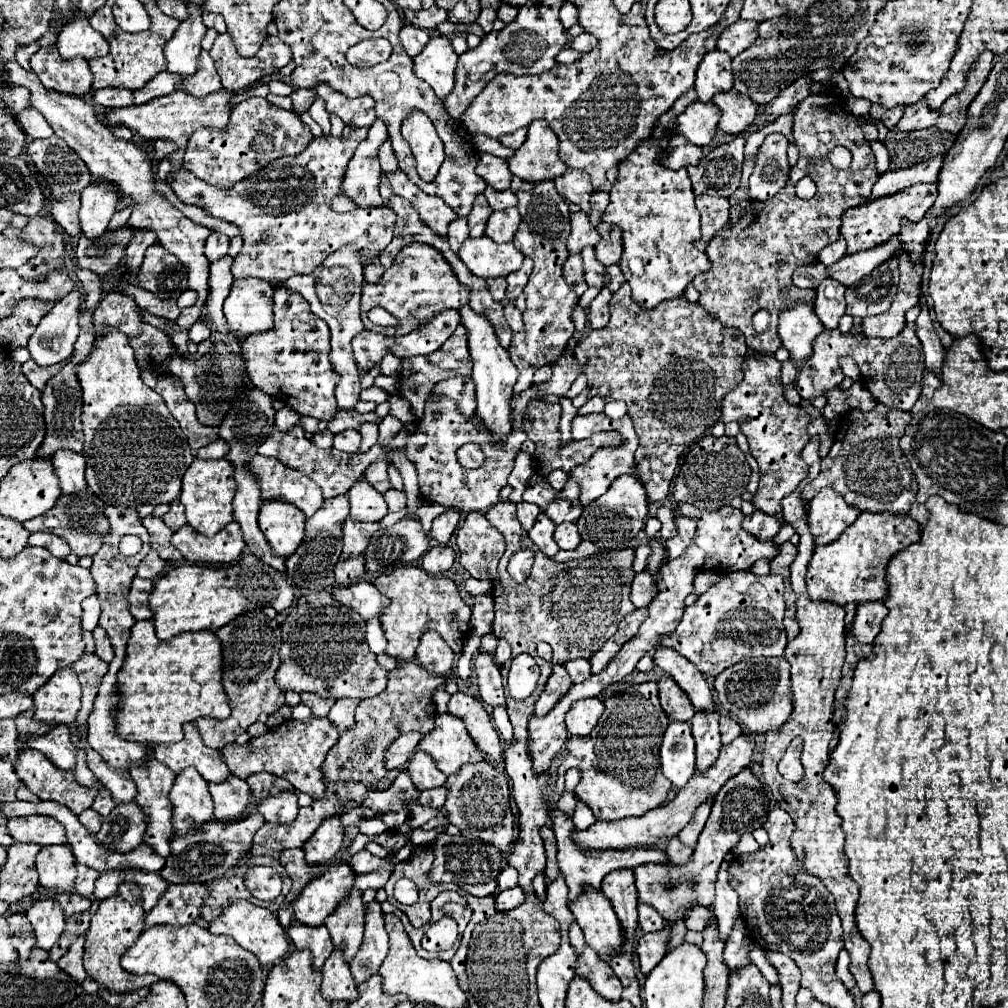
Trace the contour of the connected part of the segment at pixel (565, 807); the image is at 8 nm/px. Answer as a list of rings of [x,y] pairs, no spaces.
[[[563,793],[561,799],[557,801],[557,807],[561,807],[561,811],[565,811],[567,815],[571,815],[575,803],[577,803],[577,797],[573,793]]]

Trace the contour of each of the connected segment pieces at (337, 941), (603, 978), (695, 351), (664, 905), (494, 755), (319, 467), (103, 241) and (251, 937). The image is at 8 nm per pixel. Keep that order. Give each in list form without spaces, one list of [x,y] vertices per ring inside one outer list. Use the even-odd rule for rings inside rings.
[[[351,887],[351,893],[347,893],[347,897],[339,903],[339,909],[335,909],[335,913],[331,913],[331,917],[327,917],[325,921],[331,933],[333,945],[343,949],[347,961],[355,957],[363,941],[365,907],[361,897],[363,897],[363,891]]]
[[[573,923],[569,929],[569,941],[571,941],[575,953],[579,953],[577,975],[587,979],[601,997],[605,997],[609,1001],[619,1001],[621,999],[621,981],[617,979],[617,975],[605,961],[599,961],[599,955],[595,953],[595,949],[591,949],[585,943],[583,931],[579,929],[577,923]]]
[[[623,283],[613,295],[609,309],[609,325],[599,331],[589,331],[577,343],[575,357],[585,369],[591,389],[597,389],[605,401],[627,403],[627,415],[631,417],[639,437],[639,449],[635,451],[639,479],[647,489],[649,501],[661,501],[669,495],[679,455],[687,447],[695,445],[695,441],[699,441],[699,437],[703,437],[711,425],[721,419],[723,397],[743,379],[741,363],[747,355],[745,337],[735,327],[723,327],[699,303],[689,303],[685,297],[667,299],[651,311],[643,309],[635,305],[627,283]]]
[[[743,769],[739,775],[731,777],[715,797],[711,815],[705,823],[705,829],[699,835],[695,845],[693,857],[687,865],[673,867],[673,865],[655,865],[645,863],[635,867],[635,885],[639,891],[639,903],[647,903],[655,907],[665,921],[679,921],[687,917],[687,911],[695,905],[711,907],[715,901],[715,881],[719,865],[723,857],[737,845],[743,833],[753,833],[755,829],[763,827],[769,813],[769,797],[765,795],[763,785],[751,773],[751,769]]]
[[[455,693],[451,697],[451,701],[447,703],[447,711],[465,723],[475,745],[493,761],[493,765],[501,765],[503,743],[491,723],[489,713],[481,705],[481,701],[475,699],[473,695]]]
[[[295,427],[295,429],[287,431],[287,433],[277,433],[275,437],[269,437],[265,443],[259,445],[257,453],[265,455],[265,457],[275,457],[283,465],[287,465],[291,469],[297,469],[297,471],[303,471],[307,477],[311,477],[321,487],[325,499],[331,499],[331,497],[337,497],[337,495],[345,495],[355,481],[363,479],[367,467],[373,461],[377,461],[381,457],[387,459],[387,453],[385,453],[385,449],[379,443],[369,453],[343,453],[343,451],[337,451],[337,449],[323,451],[323,449],[315,447],[313,441],[305,439],[301,427]]]
[[[123,227],[119,231],[107,231],[95,241],[81,237],[75,249],[75,263],[79,269],[89,269],[97,275],[105,275],[121,263],[127,243],[133,237],[133,229]]]
[[[233,901],[219,917],[215,917],[215,921],[209,921],[207,931],[213,935],[233,937],[243,949],[251,951],[259,959],[259,963],[265,967],[273,967],[275,963],[279,963],[287,955],[287,949],[289,949],[285,931],[279,925],[277,915],[271,913],[269,909],[257,907],[257,905],[247,903],[247,901]]]

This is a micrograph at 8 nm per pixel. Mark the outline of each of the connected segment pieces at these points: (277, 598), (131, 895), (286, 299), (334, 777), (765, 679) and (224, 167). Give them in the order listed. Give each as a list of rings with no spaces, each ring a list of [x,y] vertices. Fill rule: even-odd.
[[[249,553],[239,563],[221,569],[203,565],[179,565],[171,569],[155,583],[149,605],[153,609],[157,637],[167,641],[183,631],[217,631],[239,617],[239,613],[247,613],[247,609],[273,607],[277,613],[283,613],[291,603],[293,581],[289,581],[287,573],[271,569]]]
[[[123,881],[119,885],[119,893],[103,899],[99,903],[97,913],[91,917],[91,925],[85,933],[85,971],[91,979],[95,979],[99,985],[103,985],[105,989],[113,991],[113,993],[127,993],[127,991],[135,991],[141,987],[151,987],[157,977],[155,975],[133,975],[127,973],[121,965],[119,959],[121,955],[137,941],[139,933],[143,933],[145,925],[143,925],[143,901],[141,901],[141,889],[135,883]]]
[[[277,287],[273,293],[273,321],[275,325],[267,333],[255,333],[241,341],[241,353],[243,353],[251,383],[257,385],[263,393],[285,401],[285,405],[289,405],[303,417],[315,417],[317,421],[331,421],[331,417],[335,417],[335,413],[339,411],[339,405],[335,401],[335,385],[339,377],[331,369],[331,363],[327,357],[329,329],[325,321],[311,313],[309,303],[303,299],[303,295],[289,291],[285,287]]]
[[[403,661],[389,671],[387,689],[371,699],[363,699],[355,711],[355,727],[341,733],[339,741],[327,753],[323,763],[323,775],[329,781],[363,781],[373,783],[385,777],[385,751],[403,733],[421,731],[427,735],[435,725],[433,691],[445,681],[435,673],[429,673],[415,661]]]
[[[757,657],[737,663],[715,677],[715,691],[721,707],[753,735],[781,727],[793,711],[789,663],[783,657]]]
[[[249,97],[233,107],[229,129],[199,129],[191,135],[185,149],[183,167],[211,185],[229,189],[229,185],[235,185],[257,169],[263,169],[277,157],[299,155],[311,143],[311,139],[311,129],[295,111],[283,111],[269,105],[261,97]]]

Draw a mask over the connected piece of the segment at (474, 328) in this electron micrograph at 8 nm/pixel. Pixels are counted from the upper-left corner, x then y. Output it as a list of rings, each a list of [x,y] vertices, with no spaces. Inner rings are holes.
[[[469,305],[459,309],[461,313],[461,325],[467,329],[467,345],[473,361],[473,381],[475,381],[475,391],[477,391],[477,415],[483,419],[487,429],[495,437],[505,437],[512,432],[511,426],[511,401],[513,387],[517,381],[519,372],[509,359],[507,349],[503,349],[495,337],[495,329],[489,325],[481,313],[475,313]]]

